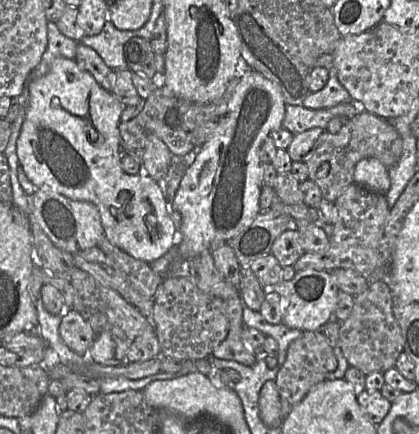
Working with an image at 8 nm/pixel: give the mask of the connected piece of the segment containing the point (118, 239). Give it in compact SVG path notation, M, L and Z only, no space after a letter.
M55 59L49 72L30 82L28 88L29 104L16 145L19 163L28 179L37 189L52 190L96 205L105 237L132 257L149 264L164 256L174 246L176 226L168 213L160 183L144 172L129 175L121 166L118 125L125 104L103 89L75 59Z

